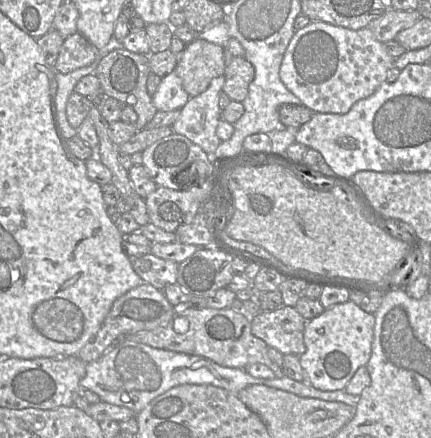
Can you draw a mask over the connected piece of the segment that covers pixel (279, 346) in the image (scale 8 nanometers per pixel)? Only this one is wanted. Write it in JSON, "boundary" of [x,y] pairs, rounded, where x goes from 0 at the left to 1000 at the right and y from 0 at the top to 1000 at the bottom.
{"boundary":[[[657,696],[633,710],[606,710],[582,731],[585,763],[610,776],[622,792],[647,799],[654,808],[701,811],[710,790],[705,783],[705,751],[710,731],[684,701]]]}

